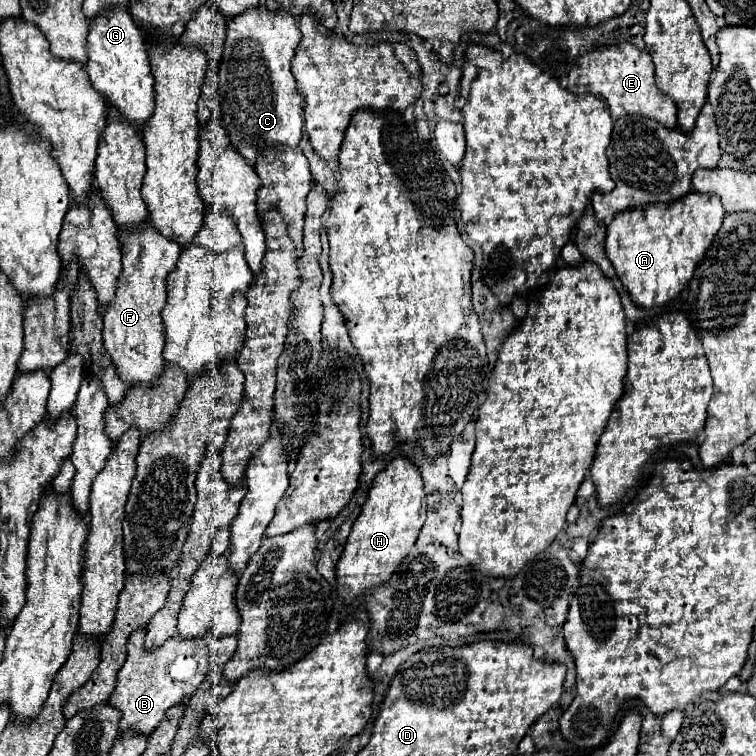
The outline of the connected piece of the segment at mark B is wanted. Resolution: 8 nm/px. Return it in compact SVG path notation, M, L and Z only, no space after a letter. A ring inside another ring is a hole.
M135 629L127 641L127 659L117 673L115 691L109 699L109 703L123 713L119 731L135 729L143 735L151 735L153 729L163 721L169 707L195 693L209 669L209 643L213 637L215 635L211 631L193 639L181 639L179 635L173 635L165 641L165 645L149 651L143 645L145 629Z

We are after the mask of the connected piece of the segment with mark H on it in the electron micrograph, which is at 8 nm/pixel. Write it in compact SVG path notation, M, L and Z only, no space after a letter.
M395 457L371 483L371 489L367 491L367 499L361 507L359 517L355 519L351 533L345 543L345 551L337 563L337 593L343 601L353 601L363 591L371 591L371 587L379 587L383 579L389 579L395 567L403 561L407 551L411 551L423 523L425 523L425 491L423 491L423 479L419 467L407 459L407 457Z

